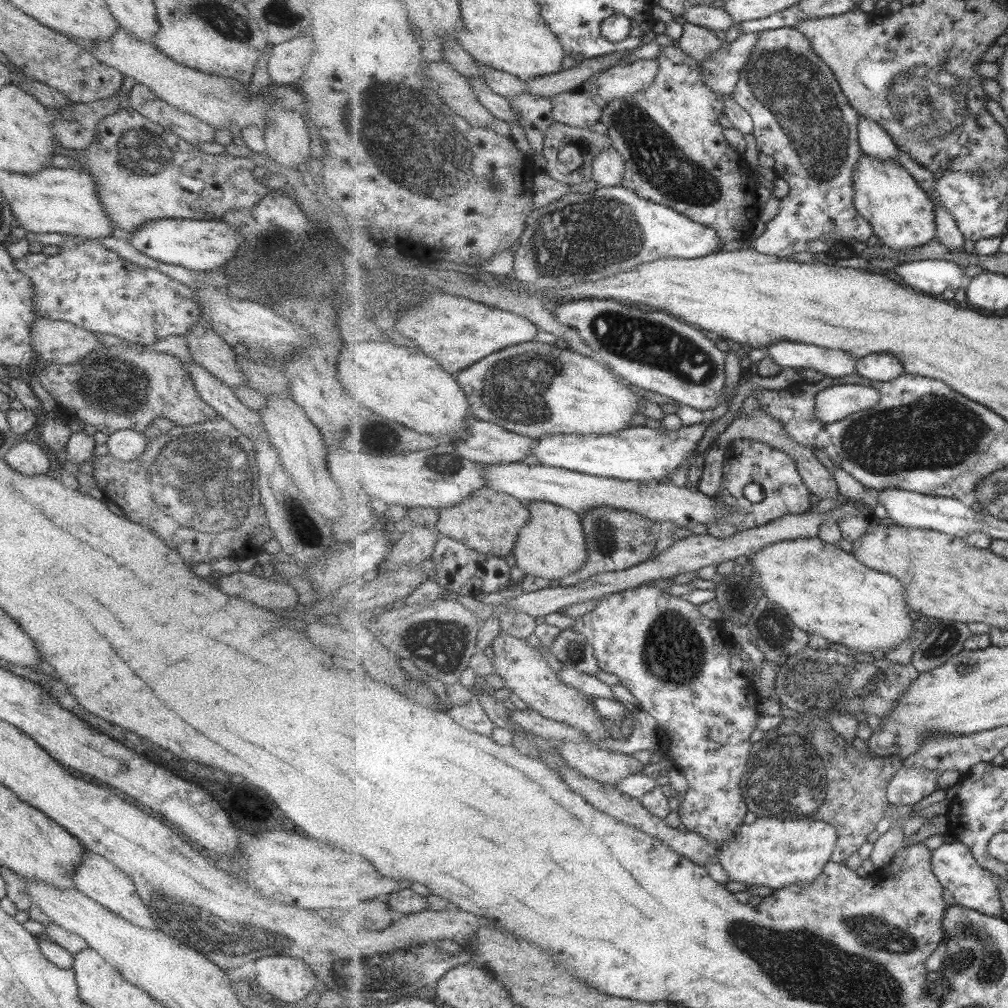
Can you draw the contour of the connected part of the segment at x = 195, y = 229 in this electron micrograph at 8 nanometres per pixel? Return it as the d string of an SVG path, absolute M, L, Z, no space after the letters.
M157 219L141 224L138 229L130 232L126 240L137 252L145 254L153 260L175 264L190 271L209 271L232 262L240 236L228 224L220 219Z

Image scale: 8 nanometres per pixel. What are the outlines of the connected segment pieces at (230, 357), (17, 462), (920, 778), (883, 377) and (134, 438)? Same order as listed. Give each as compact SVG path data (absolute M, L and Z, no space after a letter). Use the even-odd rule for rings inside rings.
M195 324L185 335L191 358L200 367L229 388L246 386L246 380L238 370L235 352L213 329Z
M24 440L9 447L2 460L7 467L27 477L46 475L50 466L45 452L37 444Z
M912 766L899 769L895 778L891 779L888 796L891 804L910 806L921 802L923 798L931 796L937 787L937 778L942 772L932 770L925 772Z
M892 354L867 355L858 359L856 364L856 373L859 376L877 382L891 382L905 372L901 361Z
M128 429L113 432L108 437L105 443L108 454L124 462L137 461L148 442L142 433Z

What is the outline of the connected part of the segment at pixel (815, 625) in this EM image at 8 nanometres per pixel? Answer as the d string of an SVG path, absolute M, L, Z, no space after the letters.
M799 538L797 540L787 540L785 542L777 542L777 544L771 544L771 546L765 546L761 552L757 554L749 555L747 559L750 560L753 568L753 578L757 580L760 594L766 596L771 602L782 606L786 613L790 616L790 619L794 621L800 629L803 629L809 634L816 634L825 637L827 640L839 643L848 647L853 652L859 651L863 653L873 652L875 648L879 648L884 653L887 652L893 645L897 646L899 643L910 639L917 630L913 626L914 618L916 617L913 610L910 610L906 603L906 592L904 592L904 584L898 577L891 576L891 573L879 572L878 569L869 568L855 558L853 553L845 552L841 550L837 545L829 544L821 538Z

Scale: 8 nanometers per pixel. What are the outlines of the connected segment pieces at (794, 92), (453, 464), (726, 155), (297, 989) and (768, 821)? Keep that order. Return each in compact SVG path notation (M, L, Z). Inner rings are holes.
M777 28L775 30L763 31L759 33L758 43L755 43L754 54L751 56L750 63L743 68L739 82L734 90L734 99L754 118L753 136L756 139L759 152L771 156L774 160L773 170L777 170L779 178L785 180L790 187L789 194L781 199L780 210L778 214L767 223L767 230L756 240L753 248L760 253L778 256L784 259L791 259L795 252L824 252L828 254L849 254L851 252L849 240L858 240L867 245L876 242L876 234L870 221L865 220L855 209L855 187L854 176L858 170L859 159L862 158L862 151L859 140L859 113L854 109L854 105L846 97L842 90L837 76L827 62L823 61L819 54L815 52L812 42L799 29Z
M444 442L437 448L408 452L405 454L383 455L378 452L374 454L345 452L344 449L335 450L326 446L327 471L333 482L341 488L353 488L353 490L364 491L366 498L371 500L381 499L390 505L400 504L405 509L423 508L449 508L461 504L466 498L475 494L478 490L488 488L485 479L486 466L469 461L462 455L456 455L451 444Z
M680 46L663 48L657 60L659 73L646 91L616 98L602 105L600 122L606 126L612 146L622 154L626 164L622 185L644 199L666 205L707 228L715 229L722 244L743 241L753 234L762 201L758 195L756 171L748 165L743 154L725 140L725 128L717 119L719 114L725 114L727 97L706 84L700 62L689 57Z
M263 956L255 961L255 977L252 983L268 998L299 1005L311 990L320 987L317 976L301 960L289 956Z
M759 817L754 823L743 825L735 831L725 846L722 846L719 861L731 881L747 883L748 887L758 885L769 887L774 891L782 891L791 884L805 885L805 882L812 884L822 876L826 864L834 855L838 836L838 829L834 825L810 817L801 820Z

